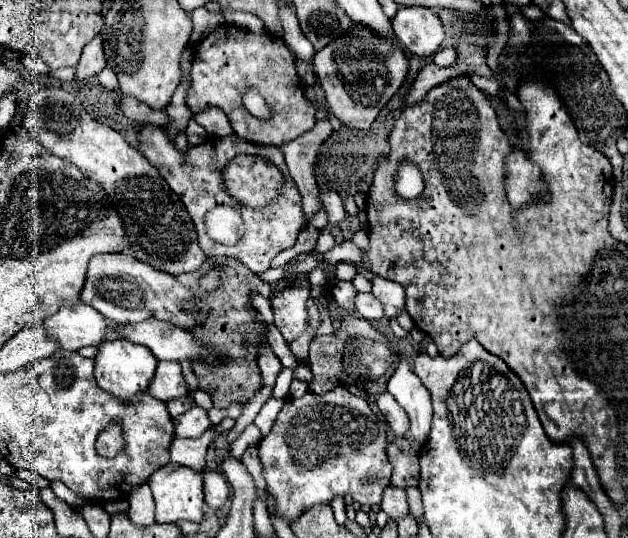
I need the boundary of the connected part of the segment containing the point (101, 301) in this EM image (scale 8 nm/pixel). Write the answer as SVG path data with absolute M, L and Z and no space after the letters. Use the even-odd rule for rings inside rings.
M128 254L94 256L88 266L88 278L80 300L88 306L94 306L100 314L104 314L104 318L118 324L158 318L172 322L182 330L192 330L196 326L204 326L206 314L210 314L208 304L204 308L204 300L198 298L190 288L180 284L176 276L154 270L150 264L138 262Z

